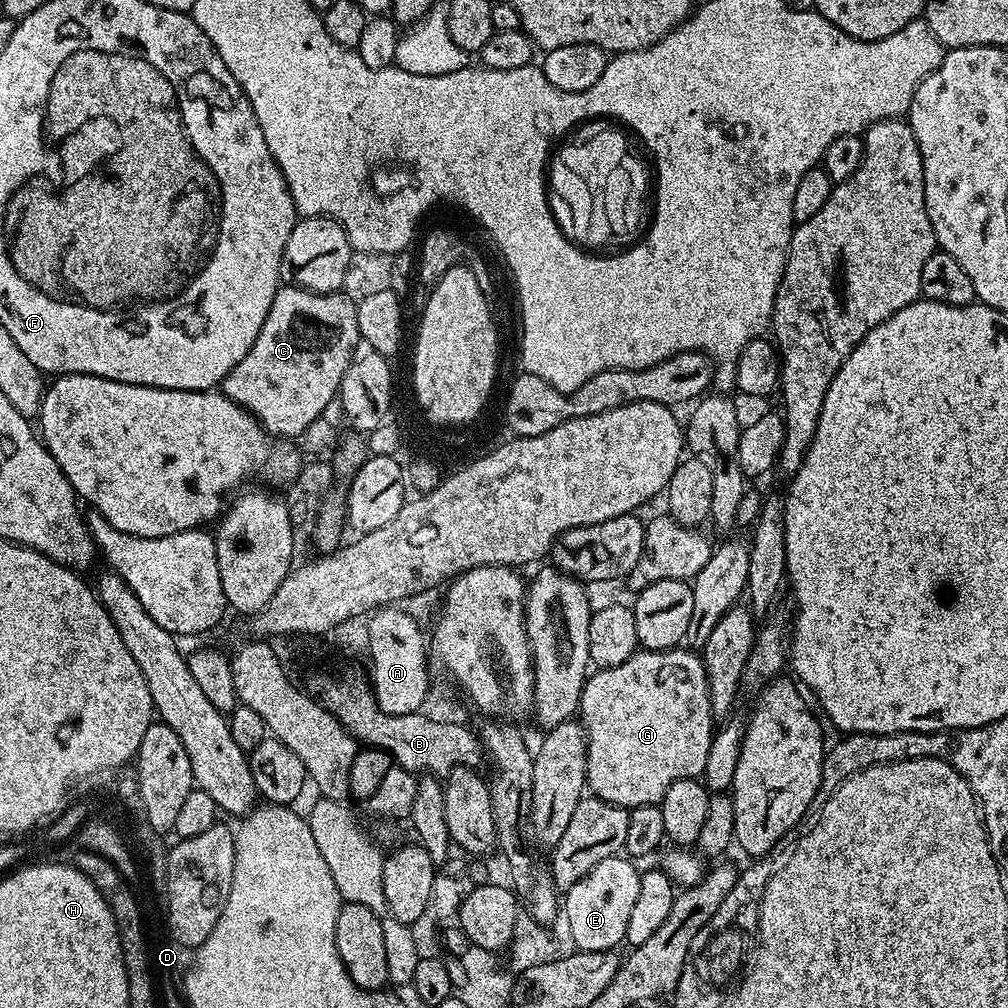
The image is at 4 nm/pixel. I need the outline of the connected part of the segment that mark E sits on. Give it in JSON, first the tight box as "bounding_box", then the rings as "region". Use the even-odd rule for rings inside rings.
{"bounding_box":[562,854,641,952],"region":[[[617,854],[598,862],[586,878],[574,882],[574,886],[566,889],[562,896],[562,916],[568,919],[568,932],[577,949],[582,952],[610,952],[619,949],[625,943],[624,935],[630,919],[630,913],[634,907],[634,901],[638,899],[638,882],[641,869],[635,868],[631,859]]]}

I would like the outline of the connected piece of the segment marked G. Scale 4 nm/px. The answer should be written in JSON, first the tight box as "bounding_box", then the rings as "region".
{"bounding_box":[578,646,714,810],"region":[[[684,646],[664,652],[637,650],[618,666],[593,671],[582,690],[578,720],[588,735],[587,791],[599,800],[629,810],[643,804],[659,805],[674,782],[694,780],[704,774],[714,721],[703,659]]]}

